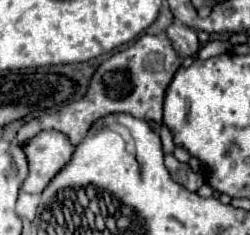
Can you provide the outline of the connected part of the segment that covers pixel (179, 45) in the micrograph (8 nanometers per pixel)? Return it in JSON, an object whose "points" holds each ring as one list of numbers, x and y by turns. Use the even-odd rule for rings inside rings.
{"points":[[173,23,167,27,167,37,171,39,173,47,181,57,195,57,199,51,199,39,197,33,181,23]]}

